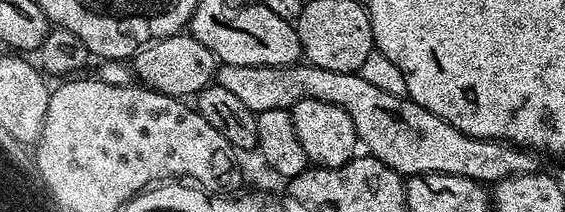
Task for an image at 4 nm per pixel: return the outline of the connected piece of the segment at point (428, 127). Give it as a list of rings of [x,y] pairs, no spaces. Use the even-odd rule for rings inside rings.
[[[299,63],[297,65],[285,65],[284,67],[248,67],[247,65],[224,65],[219,64],[218,72],[216,74],[216,84],[220,87],[225,87],[231,95],[236,95],[236,99],[240,99],[240,103],[244,103],[244,107],[248,107],[254,112],[255,115],[263,113],[264,111],[276,111],[277,109],[293,109],[298,101],[304,99],[316,99],[317,101],[327,101],[336,107],[340,107],[352,119],[354,130],[358,136],[359,142],[364,146],[366,145],[365,152],[369,156],[380,159],[380,163],[384,163],[388,167],[392,167],[397,173],[405,175],[407,178],[420,177],[424,173],[443,173],[444,175],[456,175],[464,179],[472,179],[473,181],[480,181],[483,183],[493,183],[495,181],[503,181],[512,175],[524,175],[525,173],[539,172],[540,165],[533,152],[529,148],[519,147],[508,141],[493,141],[492,139],[480,139],[479,137],[469,137],[460,131],[456,131],[456,127],[452,127],[452,123],[448,123],[444,119],[440,119],[440,115],[432,115],[432,111],[428,111],[424,106],[416,104],[410,100],[409,97],[397,97],[388,91],[380,91],[380,87],[376,87],[373,83],[368,83],[368,79],[362,77],[361,72],[357,73],[341,73],[340,71],[324,71],[324,67],[316,67],[309,63]]]

